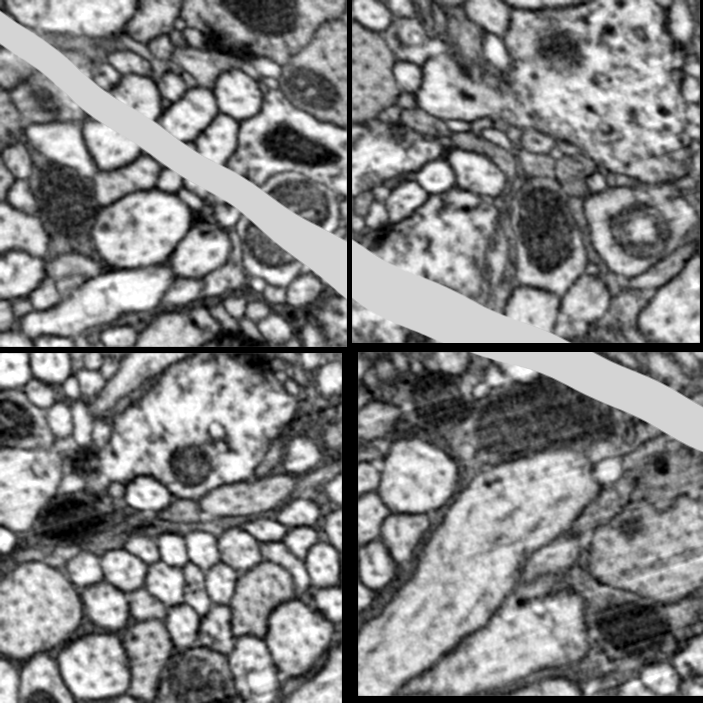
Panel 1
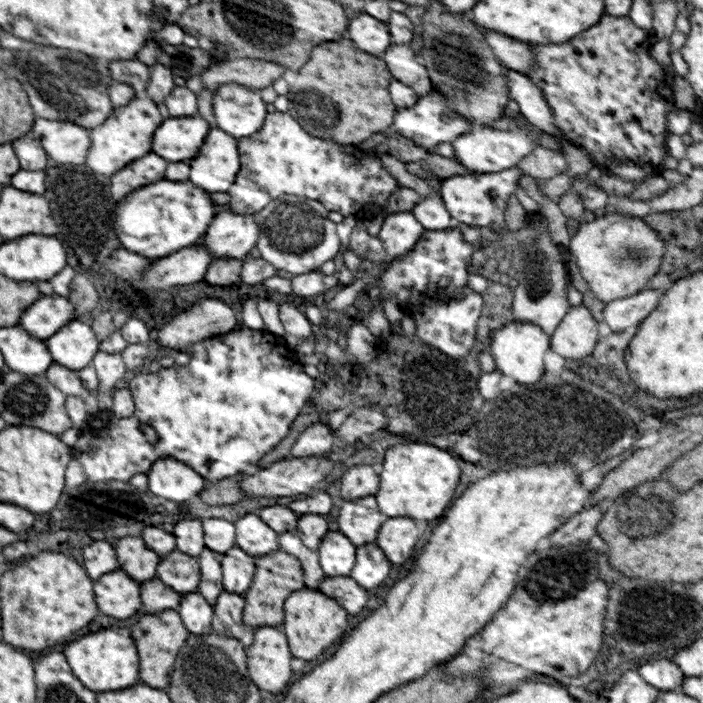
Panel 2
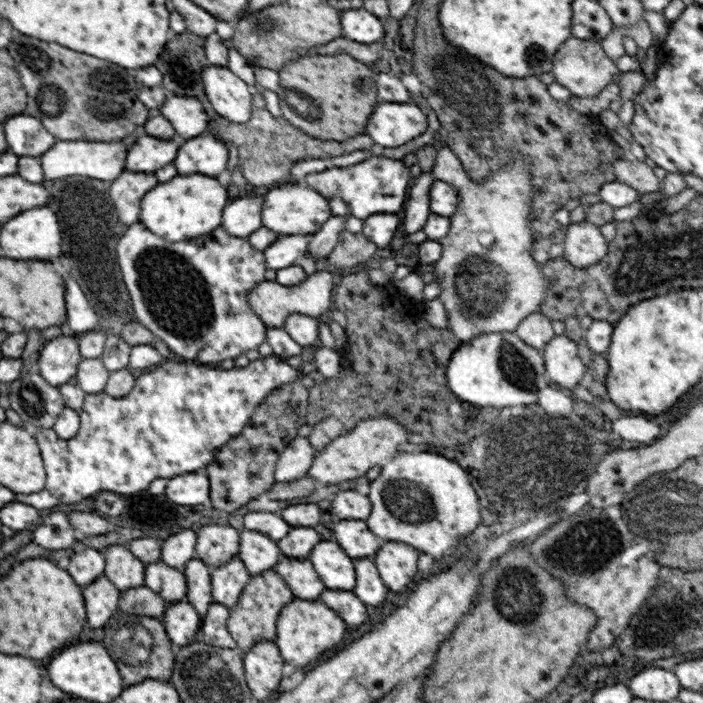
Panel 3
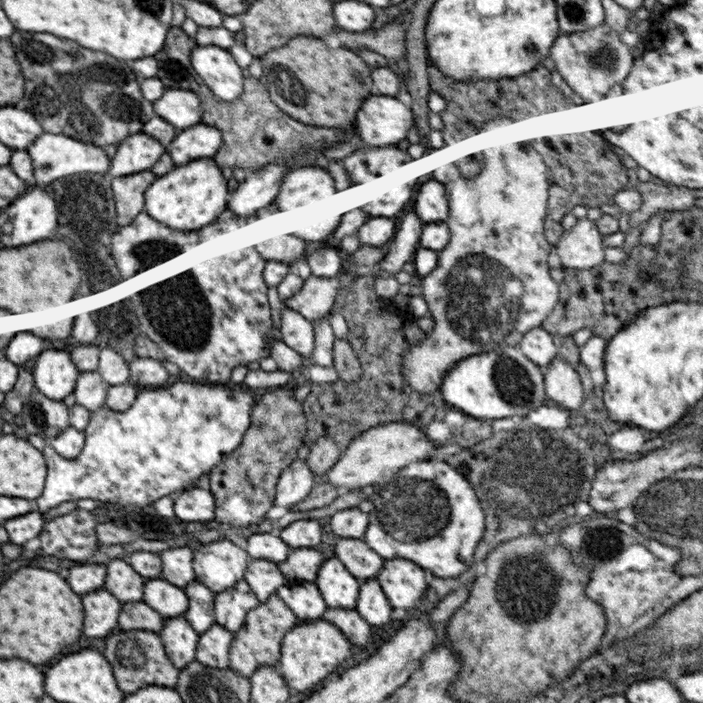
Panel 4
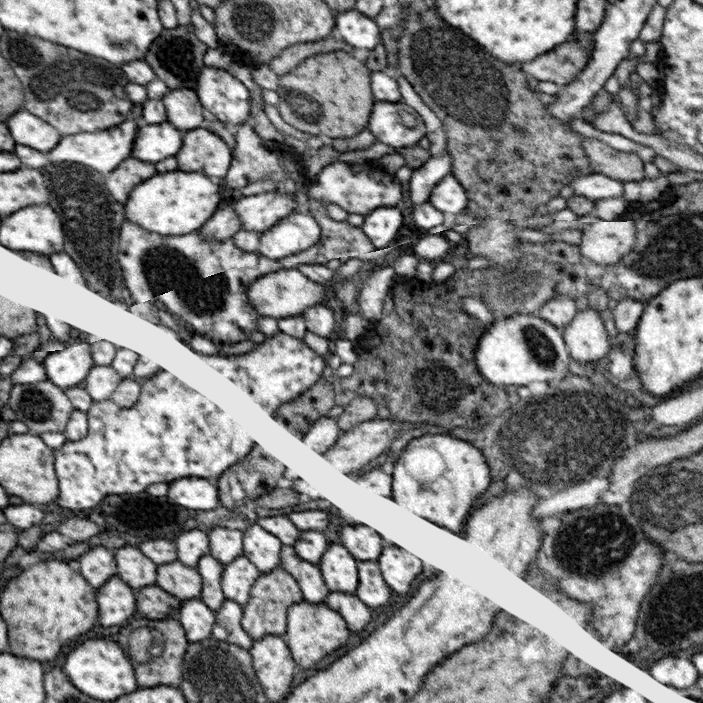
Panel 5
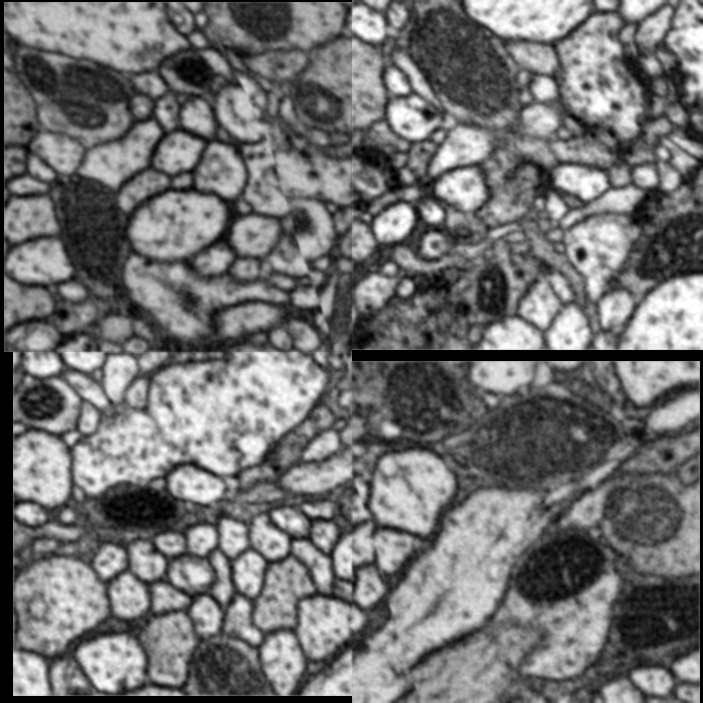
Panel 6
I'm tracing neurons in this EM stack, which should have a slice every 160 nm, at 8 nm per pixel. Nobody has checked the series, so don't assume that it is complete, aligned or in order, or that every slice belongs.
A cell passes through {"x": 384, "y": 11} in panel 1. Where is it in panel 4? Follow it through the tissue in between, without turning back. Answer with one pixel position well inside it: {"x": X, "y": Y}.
{"x": 350, "y": 15}

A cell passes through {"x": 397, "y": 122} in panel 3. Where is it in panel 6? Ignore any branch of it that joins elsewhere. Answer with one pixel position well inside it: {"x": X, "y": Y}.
{"x": 413, "y": 118}

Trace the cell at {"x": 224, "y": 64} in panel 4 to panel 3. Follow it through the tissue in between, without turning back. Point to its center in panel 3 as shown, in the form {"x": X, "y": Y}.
{"x": 231, "y": 97}

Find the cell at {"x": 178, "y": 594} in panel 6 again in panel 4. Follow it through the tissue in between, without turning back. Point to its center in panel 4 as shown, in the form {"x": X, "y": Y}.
{"x": 141, "y": 617}

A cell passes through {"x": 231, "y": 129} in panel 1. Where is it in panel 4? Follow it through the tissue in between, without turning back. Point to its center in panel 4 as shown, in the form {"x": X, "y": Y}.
{"x": 201, "y": 141}

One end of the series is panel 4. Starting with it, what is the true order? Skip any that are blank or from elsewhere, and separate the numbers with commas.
4, 3, 5, 6, 2, 1

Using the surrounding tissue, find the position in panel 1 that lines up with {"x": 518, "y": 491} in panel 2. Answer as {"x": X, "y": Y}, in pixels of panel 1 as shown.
{"x": 517, "y": 495}

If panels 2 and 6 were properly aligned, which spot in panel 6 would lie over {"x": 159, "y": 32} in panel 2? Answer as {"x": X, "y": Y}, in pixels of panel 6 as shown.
{"x": 165, "y": 41}

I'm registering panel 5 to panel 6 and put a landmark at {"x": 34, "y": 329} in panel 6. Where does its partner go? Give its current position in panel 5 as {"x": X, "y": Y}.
{"x": 7, "y": 336}

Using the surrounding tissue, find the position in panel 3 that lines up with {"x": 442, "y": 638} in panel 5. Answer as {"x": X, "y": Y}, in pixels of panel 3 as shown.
{"x": 440, "y": 625}

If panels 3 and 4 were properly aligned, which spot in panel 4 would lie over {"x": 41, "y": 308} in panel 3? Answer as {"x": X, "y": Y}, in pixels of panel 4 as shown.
{"x": 40, "y": 303}

